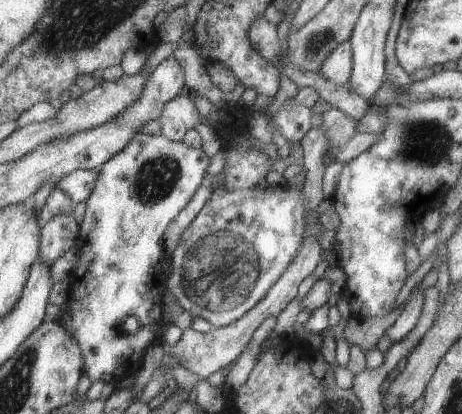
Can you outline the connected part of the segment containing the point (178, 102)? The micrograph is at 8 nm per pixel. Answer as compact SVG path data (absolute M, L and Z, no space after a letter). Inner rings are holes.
M187 92L177 94L167 101L158 117L160 135L174 142L181 142L183 134L199 123L199 111Z

